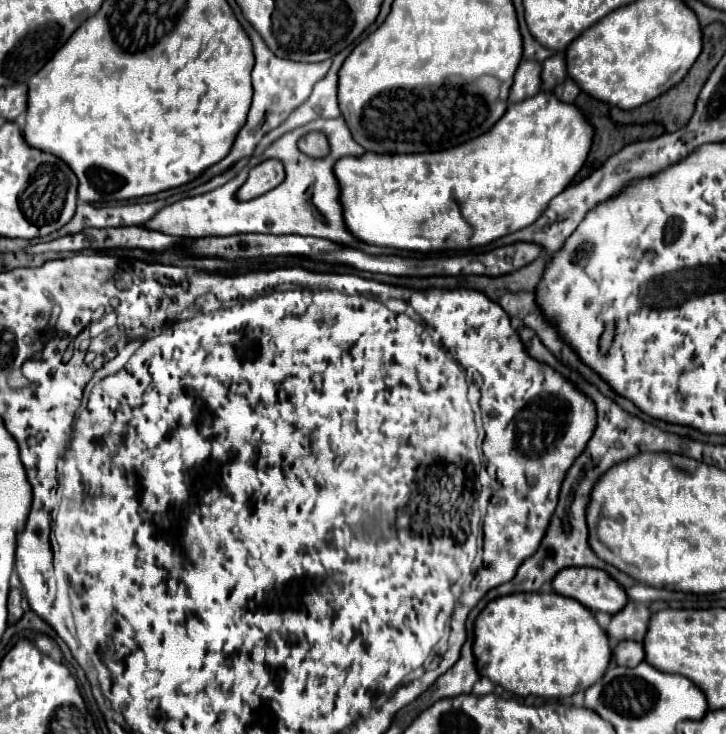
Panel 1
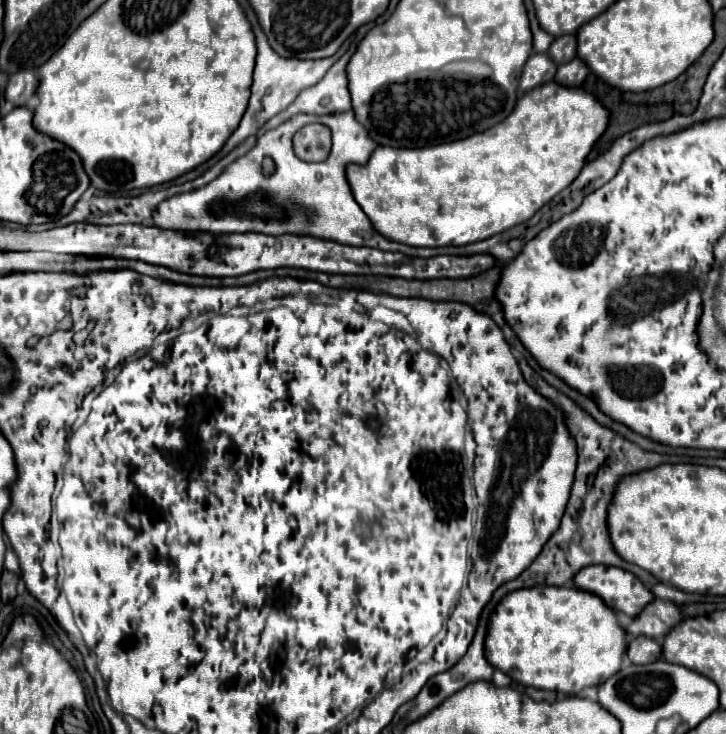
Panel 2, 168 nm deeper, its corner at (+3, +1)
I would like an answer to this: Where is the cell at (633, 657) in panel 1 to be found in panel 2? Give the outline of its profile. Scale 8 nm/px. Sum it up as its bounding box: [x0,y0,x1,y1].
[628,636,662,664]

